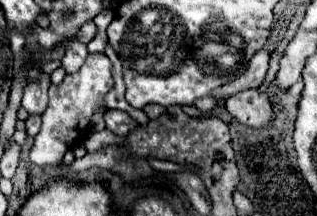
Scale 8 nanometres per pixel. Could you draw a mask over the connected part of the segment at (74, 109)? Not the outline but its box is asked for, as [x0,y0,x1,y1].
[29,53,113,165]

